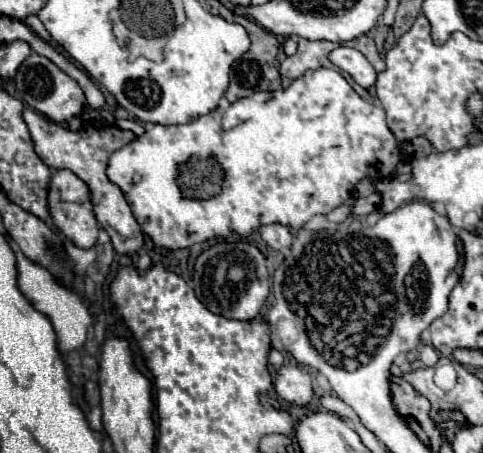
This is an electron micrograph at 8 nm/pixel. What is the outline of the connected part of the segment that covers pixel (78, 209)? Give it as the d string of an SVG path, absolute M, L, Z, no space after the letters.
M61 169L51 177L51 187L49 187L49 205L51 205L51 215L55 225L63 231L67 239L71 239L77 247L81 249L91 249L97 243L99 235L99 223L93 215L93 205L89 199L89 187L85 181L81 181L75 173Z

